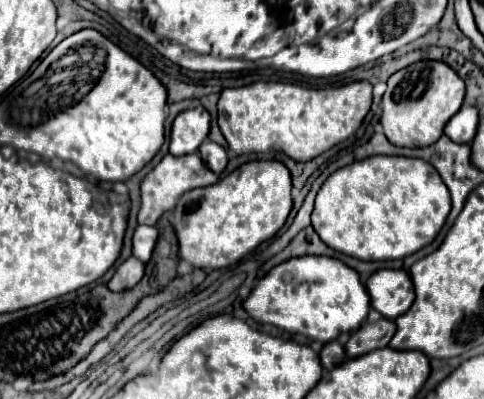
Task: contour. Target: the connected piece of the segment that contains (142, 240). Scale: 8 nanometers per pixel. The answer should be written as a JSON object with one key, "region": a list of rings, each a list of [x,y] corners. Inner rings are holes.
{"region":[[[136,226],[132,236],[132,256],[140,262],[148,262],[156,244],[158,232],[154,226]]]}

